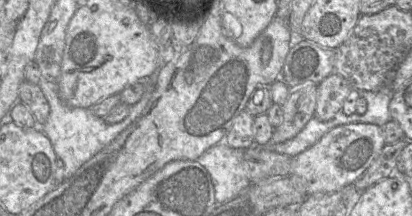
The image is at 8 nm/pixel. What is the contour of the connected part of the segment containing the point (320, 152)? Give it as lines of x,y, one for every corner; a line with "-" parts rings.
362,122
338,125
310,148
292,157
290,175
297,175
306,181
307,196
335,193
353,186
379,156
384,146
381,126

